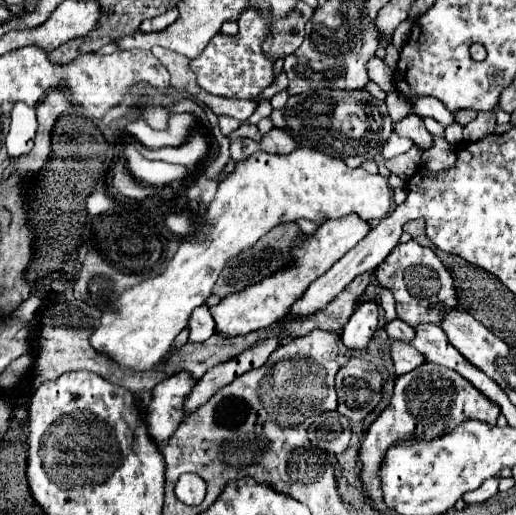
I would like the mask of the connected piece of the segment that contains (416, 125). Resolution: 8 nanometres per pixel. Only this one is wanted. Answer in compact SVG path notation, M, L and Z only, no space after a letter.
M407 115L403 117L401 121L395 123L395 133L401 135L401 137L409 137L413 139L419 147L423 149L429 149L433 139L431 139L431 133L425 129L423 125L423 119L419 115Z

